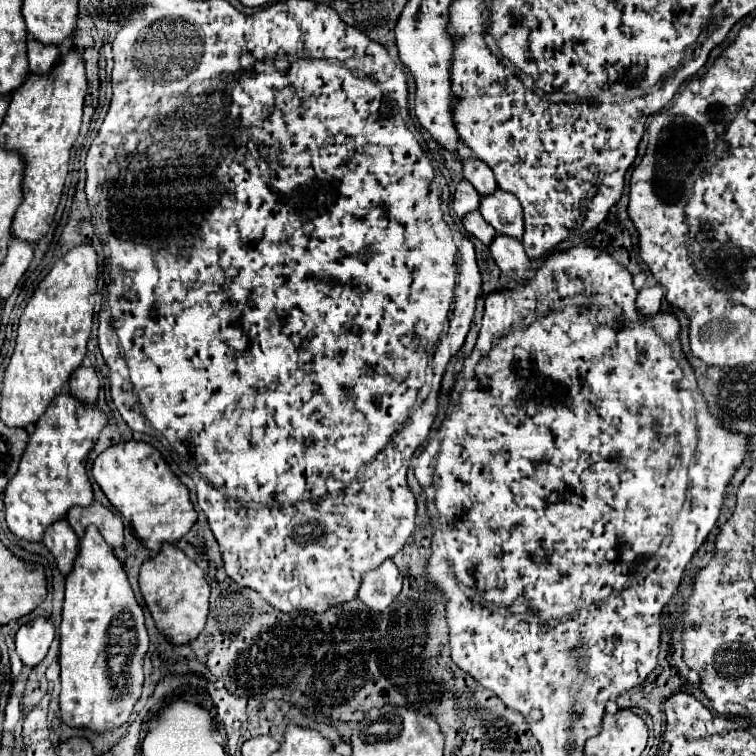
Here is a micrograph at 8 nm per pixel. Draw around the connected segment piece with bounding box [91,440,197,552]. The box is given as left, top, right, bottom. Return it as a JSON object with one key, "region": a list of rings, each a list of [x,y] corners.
{"region":[[[135,440],[115,444],[95,458],[91,472],[111,506],[129,520],[135,536],[147,550],[159,552],[165,542],[177,544],[197,520],[187,486],[169,470],[151,444]]]}

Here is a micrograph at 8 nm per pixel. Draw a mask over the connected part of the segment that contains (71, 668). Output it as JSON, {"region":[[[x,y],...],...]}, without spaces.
{"region":[[[89,526],[85,536],[81,538],[79,554],[75,558],[73,570],[67,576],[59,642],[61,720],[71,728],[89,728],[97,734],[105,734],[123,726],[129,720],[135,702],[141,698],[143,658],[149,650],[149,634],[145,628],[143,608],[139,606],[131,590],[131,584],[121,562],[93,526]]]}

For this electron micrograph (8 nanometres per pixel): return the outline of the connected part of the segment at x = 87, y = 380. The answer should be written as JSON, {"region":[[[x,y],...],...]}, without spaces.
{"region":[[[77,368],[69,380],[69,394],[81,400],[85,406],[93,406],[99,394],[99,378],[93,368]]]}

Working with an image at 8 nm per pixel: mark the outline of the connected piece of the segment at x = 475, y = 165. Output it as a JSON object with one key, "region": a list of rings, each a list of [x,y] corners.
{"region":[[[463,158],[463,176],[475,186],[481,196],[489,196],[497,188],[493,172],[479,158]]]}

